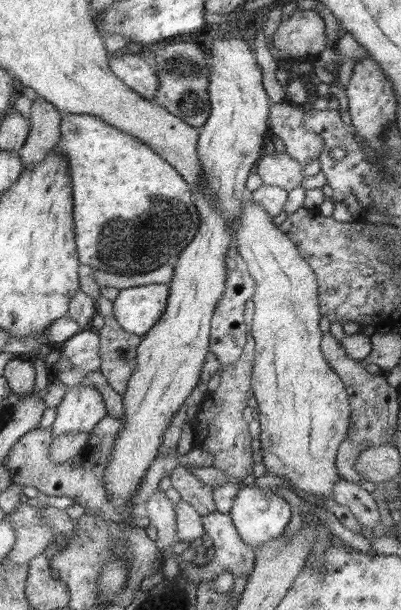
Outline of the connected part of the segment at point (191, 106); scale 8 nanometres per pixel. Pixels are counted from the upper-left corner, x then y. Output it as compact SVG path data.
M204 23L200 30L178 36L178 40L174 40L172 44L158 50L156 57L152 59L159 82L154 101L170 114L196 128L203 126L210 112L208 87L211 56L208 54L208 48L218 38L222 38L220 28Z

